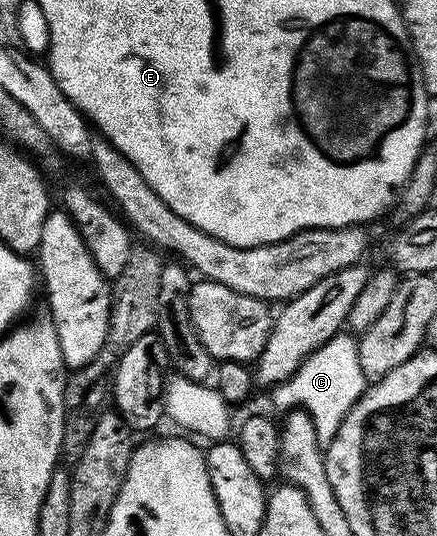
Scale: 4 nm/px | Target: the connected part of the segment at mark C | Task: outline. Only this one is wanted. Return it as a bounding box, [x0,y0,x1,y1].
[274,331,367,447]

